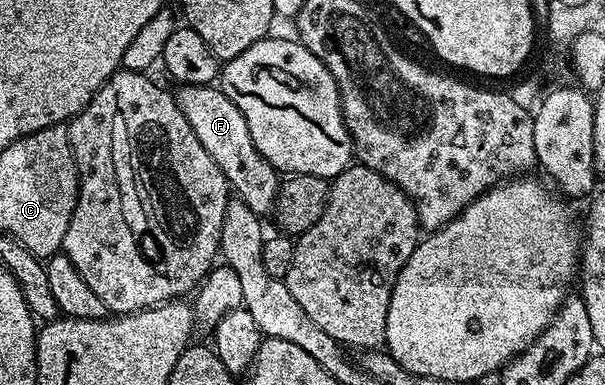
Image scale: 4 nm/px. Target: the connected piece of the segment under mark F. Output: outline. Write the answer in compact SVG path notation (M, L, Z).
M182 84L174 94L180 111L187 117L188 124L195 132L195 137L203 145L203 149L223 170L230 188L241 202L257 215L266 216L272 212L276 204L277 189L280 176L275 167L265 160L255 149L251 133L247 128L246 118L238 106L222 93L218 86L187 86Z

